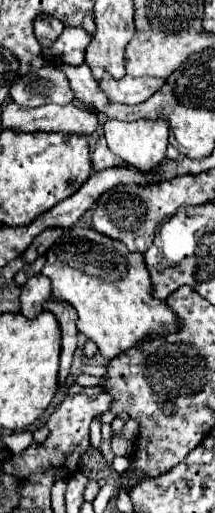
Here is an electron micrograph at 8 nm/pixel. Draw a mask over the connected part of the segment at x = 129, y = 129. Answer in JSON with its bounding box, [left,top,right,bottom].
[104,120,168,172]

